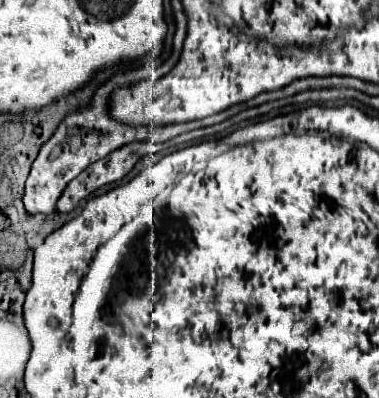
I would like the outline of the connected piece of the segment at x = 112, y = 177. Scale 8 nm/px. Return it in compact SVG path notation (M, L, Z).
M132 142L124 148L118 148L116 152L88 166L88 170L84 170L78 178L74 178L68 184L68 190L64 190L64 194L60 196L56 210L70 212L72 208L78 206L82 198L90 196L94 190L122 180L142 156L160 150L164 150L164 144L152 144L152 142Z

